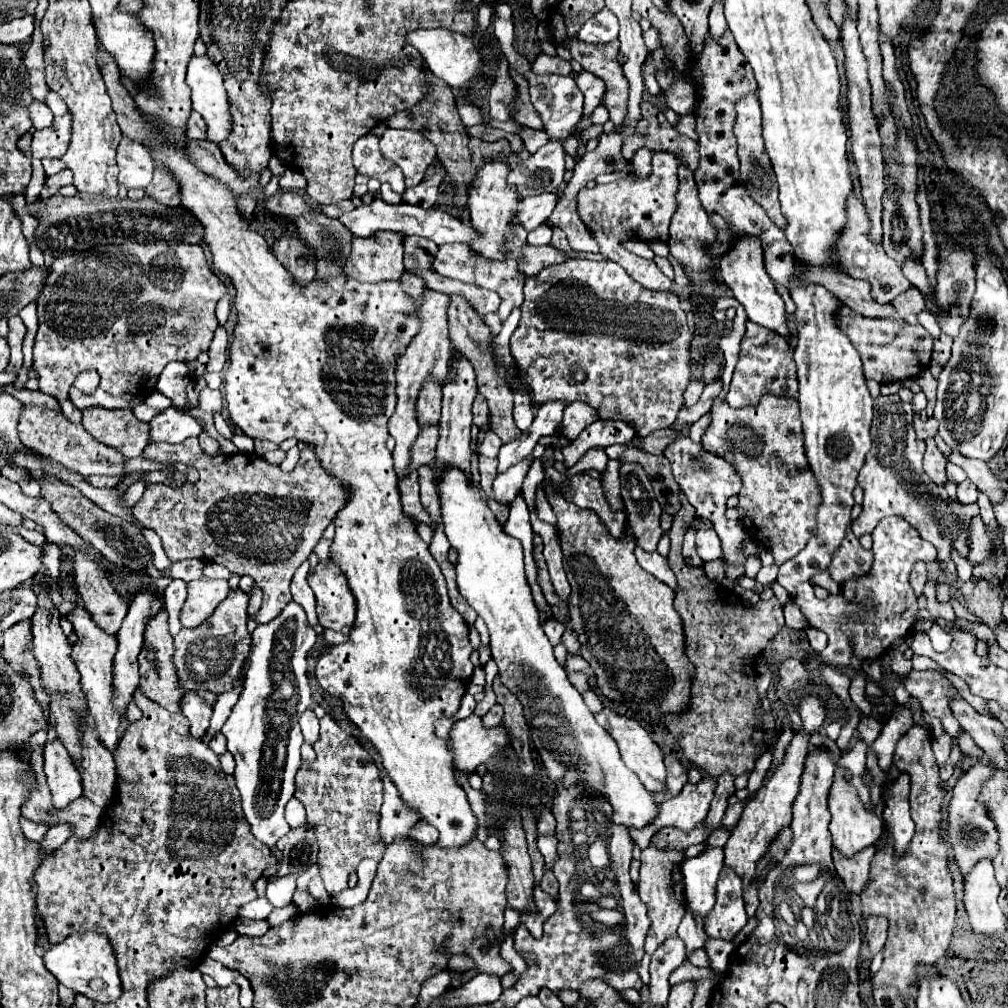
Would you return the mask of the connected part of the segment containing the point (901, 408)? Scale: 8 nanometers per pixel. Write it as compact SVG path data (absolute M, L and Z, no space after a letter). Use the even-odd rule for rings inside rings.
M880 395L874 399L874 421L872 421L872 449L866 455L866 463L860 469L858 485L864 489L864 511L852 523L856 537L872 533L882 517L902 515L910 525L918 529L922 539L930 541L938 549L938 561L946 571L954 573L954 563L950 561L950 549L956 547L960 553L968 553L968 531L966 523L978 513L970 505L956 509L948 499L948 493L940 487L934 487L932 481L924 475L922 457L926 451L924 441L914 433L912 425L914 405L902 403L898 395Z

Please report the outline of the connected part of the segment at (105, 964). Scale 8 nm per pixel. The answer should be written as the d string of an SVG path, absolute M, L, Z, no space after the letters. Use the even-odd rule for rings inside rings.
M78 931L78 933L68 935L64 941L56 943L44 955L44 965L58 979L58 983L62 983L62 985L74 989L76 993L82 993L94 1001L112 1003L122 995L122 983L120 983L118 963L114 957L114 947L110 945L110 941L104 933Z

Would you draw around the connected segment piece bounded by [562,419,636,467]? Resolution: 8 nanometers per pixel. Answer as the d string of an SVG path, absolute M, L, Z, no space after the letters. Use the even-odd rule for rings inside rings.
M600 419L592 425L588 425L580 437L572 441L572 445L564 447L564 463L566 467L572 467L588 449L592 447L608 447L614 443L628 443L634 439L636 431L624 423L624 421L612 421L612 419Z

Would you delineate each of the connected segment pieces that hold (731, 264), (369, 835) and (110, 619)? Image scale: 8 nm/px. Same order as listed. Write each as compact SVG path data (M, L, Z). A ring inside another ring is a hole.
M738 237L738 241L734 241L734 245L730 245L730 249L722 253L722 257L718 257L718 267L720 281L728 285L734 293L734 299L744 305L748 319L790 339L790 331L786 327L784 301L776 291L774 281L768 277L764 269L762 247L758 245L758 241L754 241L754 237Z
M330 715L320 719L320 739L314 749L316 761L302 763L296 773L294 797L306 807L308 821L314 825L320 847L320 877L326 891L334 897L348 888L348 877L356 871L362 859L382 861L384 843L378 835L382 779L370 751L362 749L362 745L358 745L348 733L342 733Z
M72 551L72 559L76 567L76 587L86 611L102 631L116 637L128 613L128 603L114 591L102 567L96 565L84 551Z

